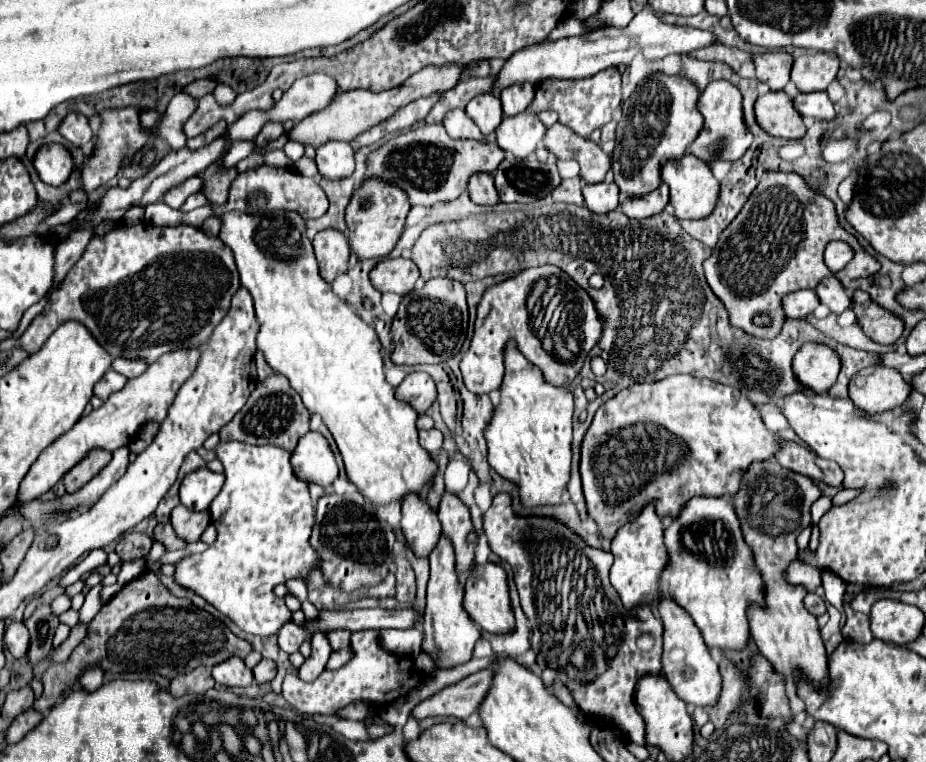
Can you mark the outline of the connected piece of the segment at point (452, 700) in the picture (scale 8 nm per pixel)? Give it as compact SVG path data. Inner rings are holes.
M484 668L476 674L466 676L454 686L446 686L444 690L436 692L428 700L420 702L412 716L422 720L426 716L456 716L456 718L468 718L470 714L478 712L480 704L484 702L490 686L492 686L492 668Z

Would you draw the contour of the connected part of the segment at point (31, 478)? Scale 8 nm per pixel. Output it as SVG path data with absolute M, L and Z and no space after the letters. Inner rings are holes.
M198 348L176 350L176 352L170 352L170 354L164 354L164 356L160 356L160 360L150 364L142 376L128 380L126 386L120 392L112 394L102 404L102 408L92 410L88 416L82 416L66 434L62 434L56 442L52 442L38 456L38 460L30 466L28 474L20 482L16 504L32 502L32 500L40 498L42 494L46 494L48 490L52 490L56 486L56 482L68 470L72 470L82 458L86 458L86 454L90 450L100 448L100 450L114 452L114 450L130 444L134 440L134 436L138 434L138 430L146 422L152 420L152 422L160 424L166 418L166 414L168 414L180 386L192 376L192 372L194 372L194 368L198 364L198 358L200 358Z

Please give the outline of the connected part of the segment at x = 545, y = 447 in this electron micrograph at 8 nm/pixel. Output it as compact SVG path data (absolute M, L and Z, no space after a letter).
M508 340L504 348L504 368L500 404L484 430L488 464L520 486L520 498L526 506L560 504L570 478L574 394L568 386L546 382L542 370L518 352L514 340Z

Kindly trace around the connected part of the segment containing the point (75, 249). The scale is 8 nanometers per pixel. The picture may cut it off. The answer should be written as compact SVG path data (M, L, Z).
M76 230L70 234L70 238L62 244L58 244L56 248L56 264L54 264L54 284L52 286L58 286L68 270L76 264L76 260L82 256L86 244L90 242L92 238L92 230Z

